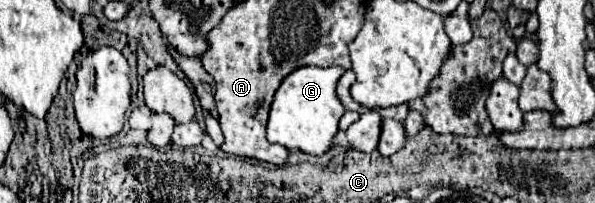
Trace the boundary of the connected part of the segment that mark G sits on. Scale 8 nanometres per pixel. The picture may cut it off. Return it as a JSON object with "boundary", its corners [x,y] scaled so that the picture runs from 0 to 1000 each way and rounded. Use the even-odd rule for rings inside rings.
{"boundary":[[[514,320],[511,340],[497,340],[484,379],[477,379],[454,527],[447,685],[454,704],[477,714],[481,734],[504,734],[524,764],[548,754],[568,645],[568,596],[578,567],[578,527],[565,478],[565,409],[575,360],[578,340],[571,340],[568,320]]]}

